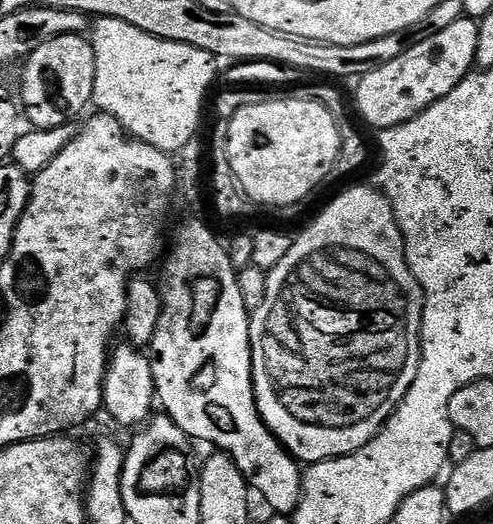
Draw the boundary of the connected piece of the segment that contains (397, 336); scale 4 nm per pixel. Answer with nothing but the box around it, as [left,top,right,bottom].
[250,186,422,464]

